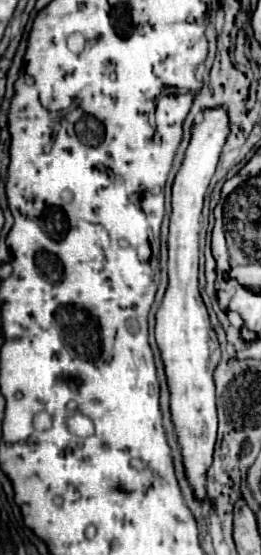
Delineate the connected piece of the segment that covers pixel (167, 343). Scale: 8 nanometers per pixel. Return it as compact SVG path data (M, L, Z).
M208 107L204 109L202 123L196 123L192 127L192 137L188 143L188 149L184 153L184 163L176 173L174 185L172 185L172 213L170 213L170 235L168 235L168 289L162 299L162 305L156 313L156 343L162 353L162 361L168 375L168 387L170 387L170 409L172 409L172 421L176 425L178 443L184 455L184 467L188 481L196 493L196 497L204 499L206 489L206 469L212 463L212 451L216 443L216 387L214 387L214 369L220 363L220 343L210 327L208 311L204 307L204 301L200 297L198 289L198 233L200 233L200 213L204 205L204 195L210 185L210 179L216 171L216 163L220 159L220 151L226 143L226 137L230 135L230 117L226 115L226 107Z

